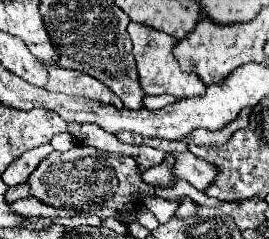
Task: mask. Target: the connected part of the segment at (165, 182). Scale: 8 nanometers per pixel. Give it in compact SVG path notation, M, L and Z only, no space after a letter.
M167 153L161 165L155 165L155 167L147 169L141 177L143 177L143 181L145 181L147 185L151 185L151 187L169 189L169 187L173 187L175 181L177 181L177 177L175 177L175 173L173 173L173 167L175 167L175 157L173 157L173 153Z

